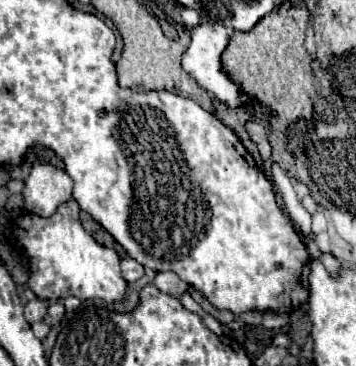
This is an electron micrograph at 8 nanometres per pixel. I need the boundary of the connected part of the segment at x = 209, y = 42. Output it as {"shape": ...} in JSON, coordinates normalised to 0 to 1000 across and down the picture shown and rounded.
{"shape":[[[615,60],[559,66],[553,77],[537,82],[537,120],[520,137],[508,175],[514,175],[514,191],[531,197],[559,224],[565,240],[593,251],[621,284],[660,295],[660,290],[677,290],[677,284],[699,279],[699,262],[671,251],[666,230],[654,230],[654,219],[643,219],[643,208],[621,186],[621,142],[638,131],[638,120],[643,120],[643,87],[626,66],[615,66]]]}

